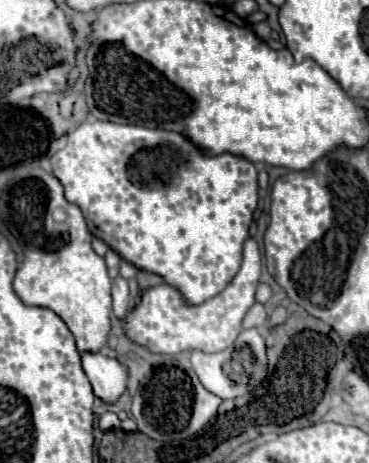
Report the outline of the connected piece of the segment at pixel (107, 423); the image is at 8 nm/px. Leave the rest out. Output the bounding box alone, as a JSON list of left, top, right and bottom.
[98,413,120,431]

